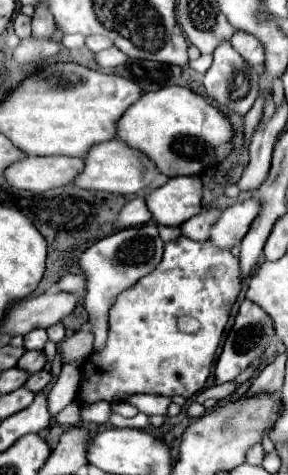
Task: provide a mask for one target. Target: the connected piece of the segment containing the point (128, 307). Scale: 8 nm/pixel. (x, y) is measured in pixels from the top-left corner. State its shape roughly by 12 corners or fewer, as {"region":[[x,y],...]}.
{"region":[[179,236],[121,292],[77,404],[203,390],[239,258]]}

